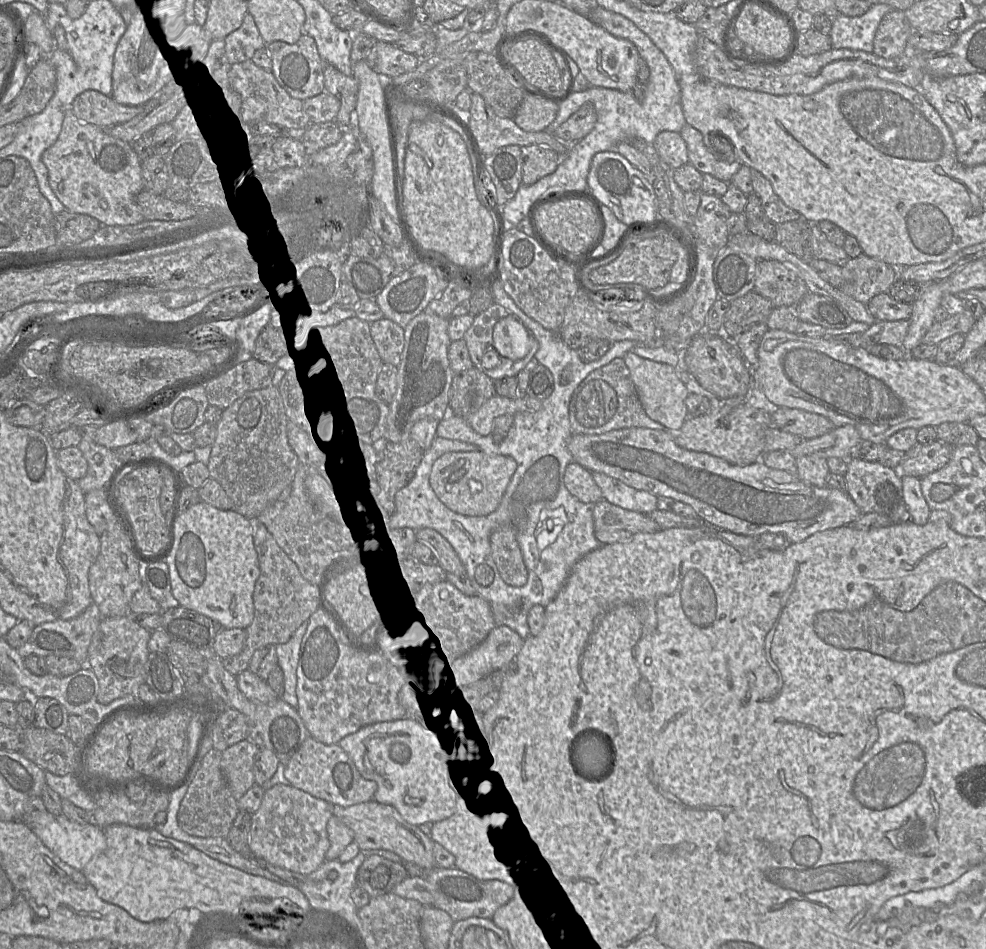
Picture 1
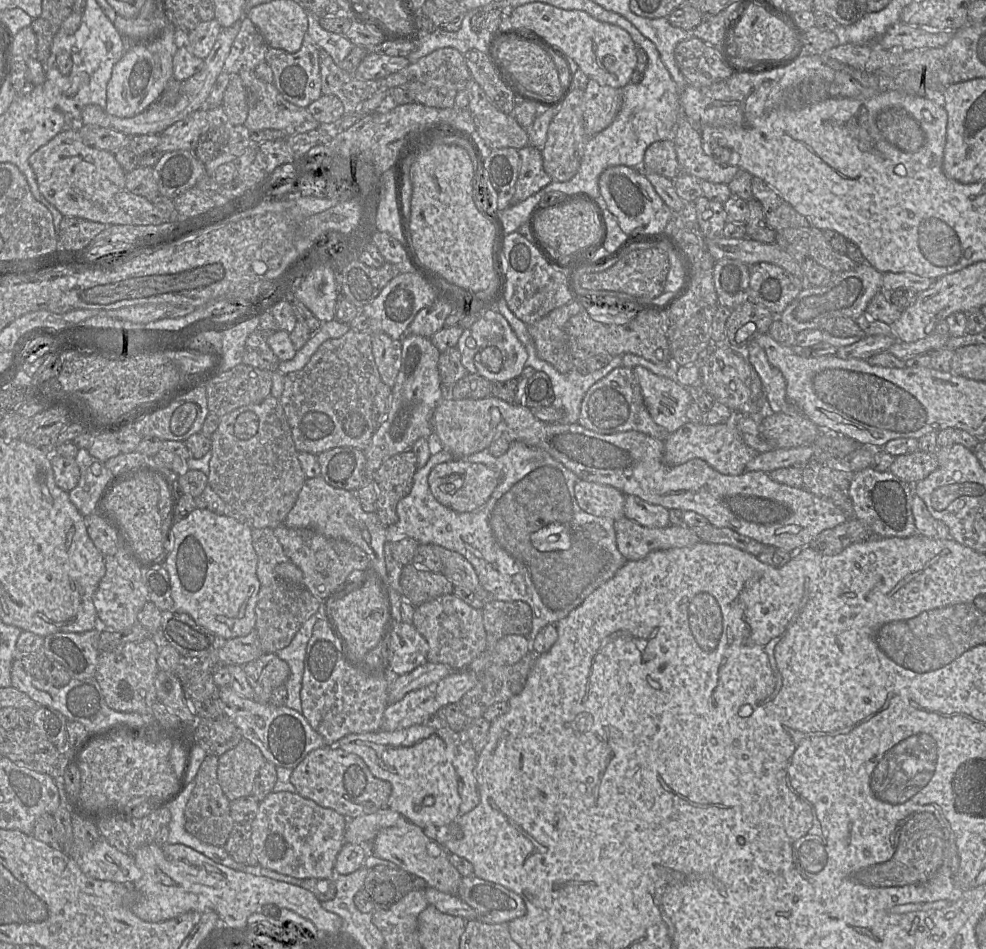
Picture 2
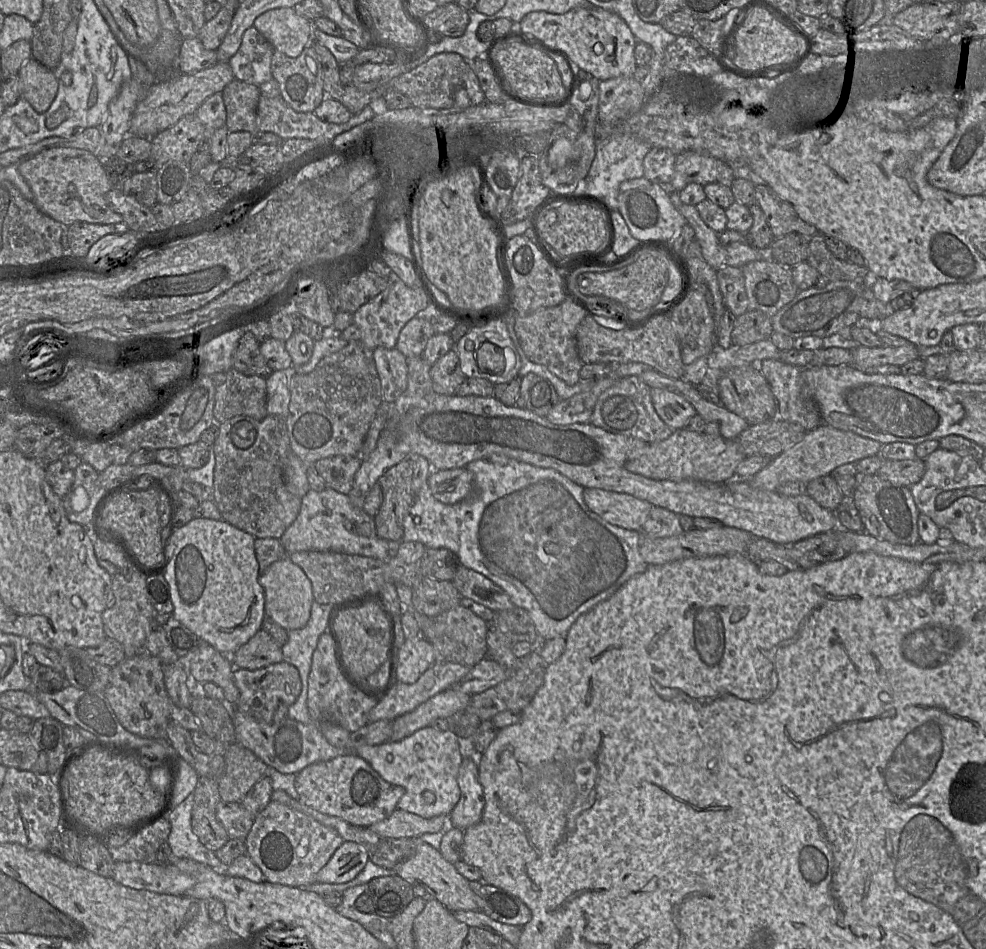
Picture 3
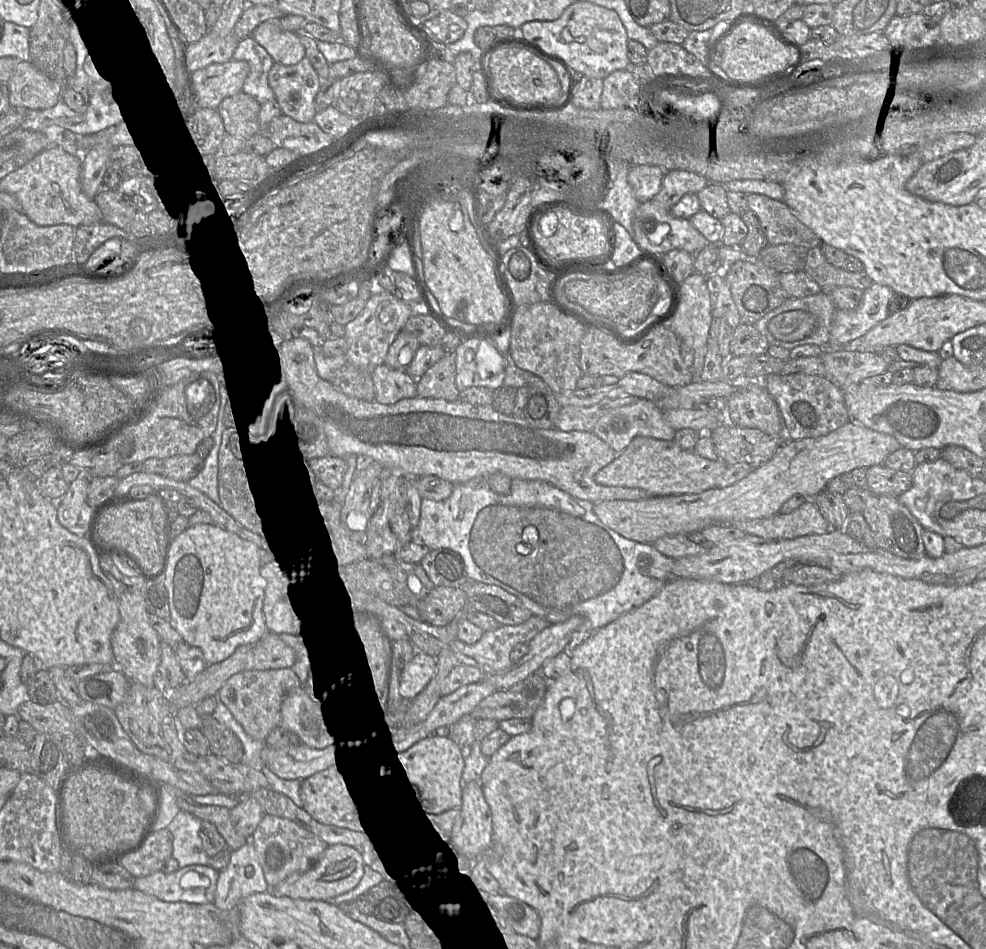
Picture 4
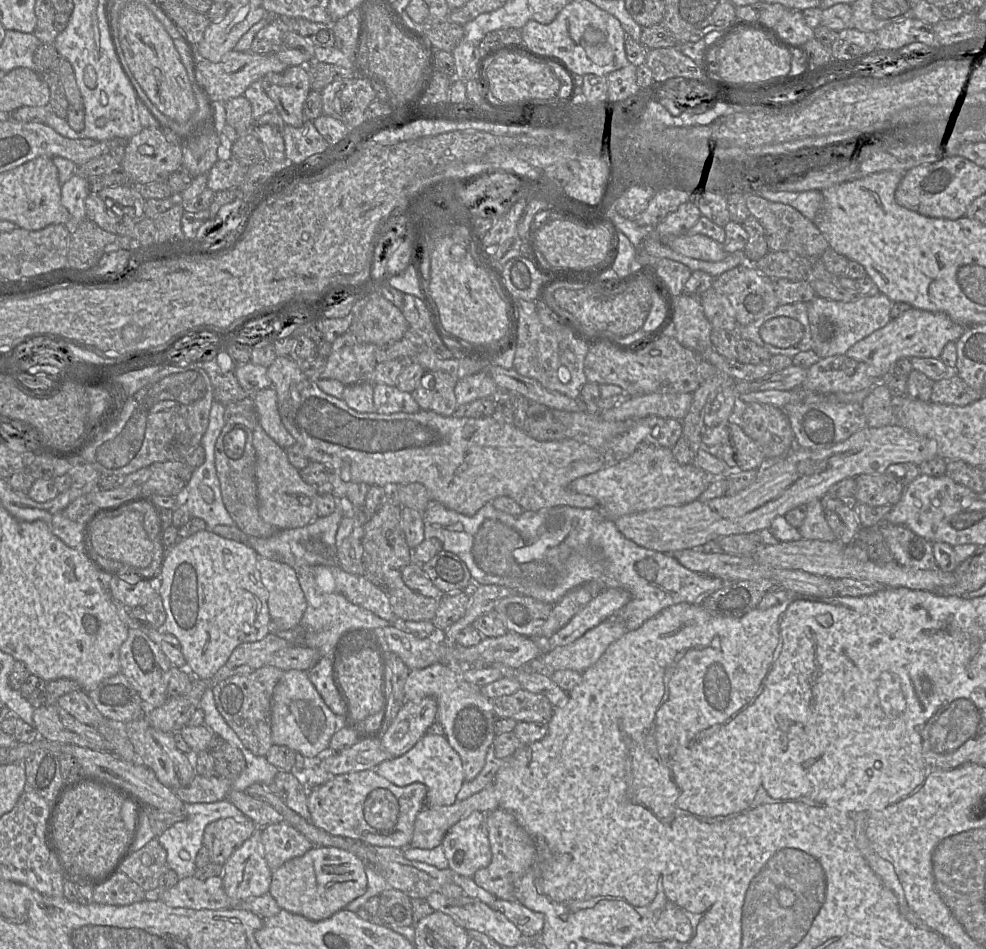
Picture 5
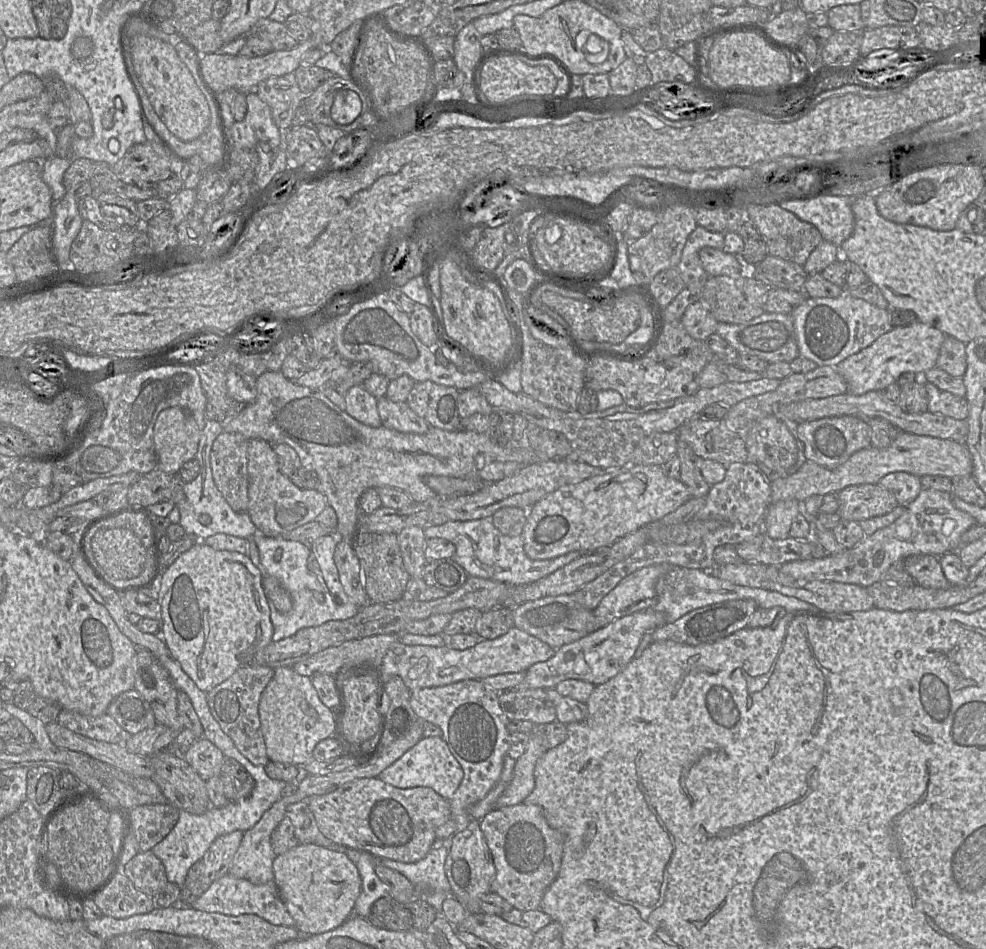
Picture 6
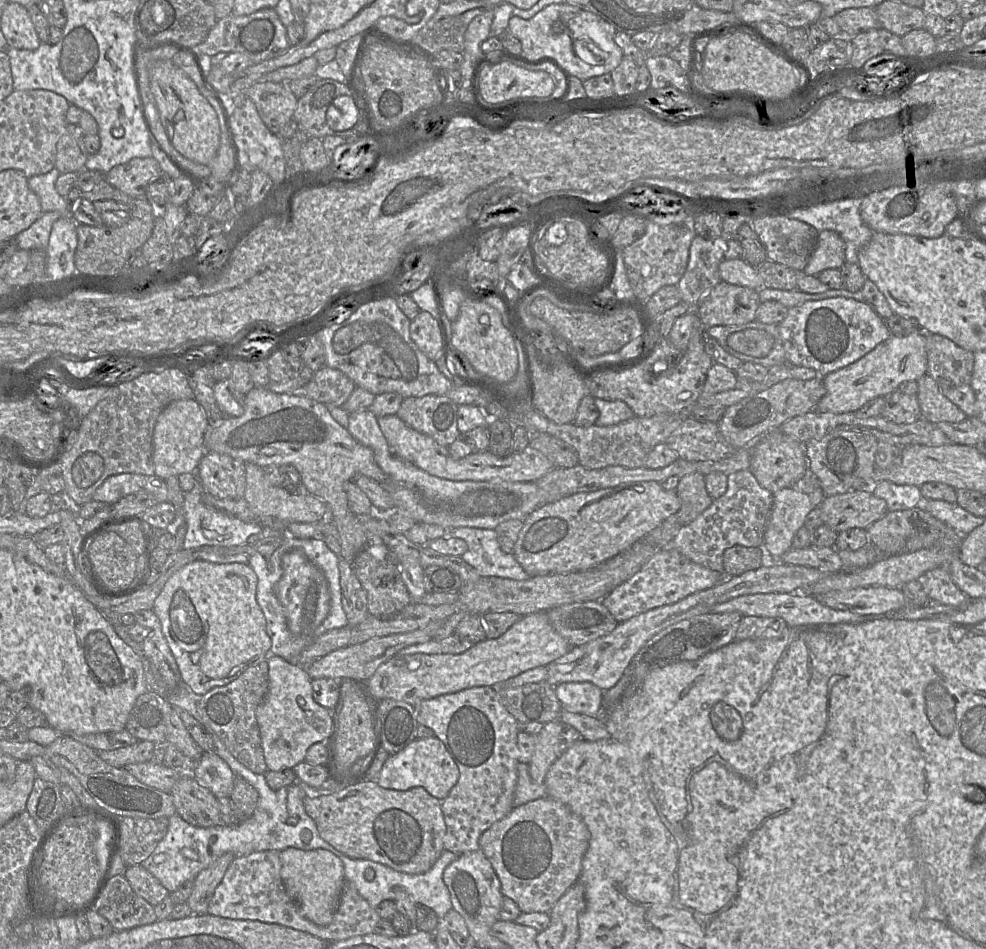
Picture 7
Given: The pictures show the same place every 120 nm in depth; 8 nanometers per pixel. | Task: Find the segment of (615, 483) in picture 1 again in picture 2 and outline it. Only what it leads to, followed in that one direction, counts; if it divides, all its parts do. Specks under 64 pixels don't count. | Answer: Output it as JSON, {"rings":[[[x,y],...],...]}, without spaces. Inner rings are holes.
{"rings":[[[625,495],[624,516],[646,527],[664,528],[670,525],[669,509],[635,495]]]}

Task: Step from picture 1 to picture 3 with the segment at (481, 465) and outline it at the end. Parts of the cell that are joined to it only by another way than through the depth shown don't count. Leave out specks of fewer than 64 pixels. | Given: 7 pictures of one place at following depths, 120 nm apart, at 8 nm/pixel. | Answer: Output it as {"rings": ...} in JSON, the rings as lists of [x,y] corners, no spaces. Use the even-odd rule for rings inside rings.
{"rings":[[[466,468],[433,471],[427,480],[435,499],[444,504],[456,504],[473,492],[473,474]]]}

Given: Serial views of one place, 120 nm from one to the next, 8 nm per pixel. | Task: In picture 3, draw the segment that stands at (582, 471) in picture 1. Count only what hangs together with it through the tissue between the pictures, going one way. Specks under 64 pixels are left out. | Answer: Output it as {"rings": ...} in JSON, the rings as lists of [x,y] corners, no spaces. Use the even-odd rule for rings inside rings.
{"rings":[[[584,488],[583,496],[587,506],[607,522],[638,532],[641,532],[652,508],[646,500],[600,488]]]}

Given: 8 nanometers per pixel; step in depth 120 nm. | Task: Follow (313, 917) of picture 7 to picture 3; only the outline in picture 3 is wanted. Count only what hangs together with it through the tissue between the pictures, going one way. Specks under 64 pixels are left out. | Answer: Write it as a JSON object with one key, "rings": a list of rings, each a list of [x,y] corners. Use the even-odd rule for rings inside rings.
{"rings":[[[344,841],[328,863],[316,874],[315,882],[341,884],[354,879],[365,867],[369,857],[357,843]]]}

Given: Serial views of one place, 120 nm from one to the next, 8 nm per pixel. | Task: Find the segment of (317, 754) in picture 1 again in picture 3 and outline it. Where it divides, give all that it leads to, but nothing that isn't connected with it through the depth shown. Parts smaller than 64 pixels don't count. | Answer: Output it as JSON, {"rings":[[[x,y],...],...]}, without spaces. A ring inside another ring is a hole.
{"rings":[[[346,753],[306,766],[296,774],[294,786],[301,803],[364,828],[388,818],[397,809],[397,803],[405,792],[402,786],[386,782],[368,762],[355,753]]]}

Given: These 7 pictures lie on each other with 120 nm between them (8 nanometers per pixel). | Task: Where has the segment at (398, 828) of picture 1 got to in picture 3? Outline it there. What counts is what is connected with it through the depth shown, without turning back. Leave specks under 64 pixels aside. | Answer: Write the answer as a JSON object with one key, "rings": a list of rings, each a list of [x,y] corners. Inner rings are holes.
{"rings":[[[415,839],[415,853],[407,860],[399,863],[393,870],[395,874],[405,879],[412,885],[422,883],[427,887],[427,892],[437,899],[451,912],[481,911],[480,898],[470,889],[469,881],[455,869],[455,866],[446,861],[440,851],[429,844]]]}

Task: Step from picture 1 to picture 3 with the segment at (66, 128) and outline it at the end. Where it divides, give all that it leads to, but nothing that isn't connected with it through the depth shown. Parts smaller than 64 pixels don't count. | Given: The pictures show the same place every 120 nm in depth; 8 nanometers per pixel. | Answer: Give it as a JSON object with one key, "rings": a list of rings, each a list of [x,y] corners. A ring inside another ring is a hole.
{"rings":[[[51,147],[22,161],[18,170],[34,194],[35,206],[54,220],[65,226],[87,222],[122,227],[122,216],[107,201],[107,193],[115,185],[105,161],[94,153],[78,148]]]}

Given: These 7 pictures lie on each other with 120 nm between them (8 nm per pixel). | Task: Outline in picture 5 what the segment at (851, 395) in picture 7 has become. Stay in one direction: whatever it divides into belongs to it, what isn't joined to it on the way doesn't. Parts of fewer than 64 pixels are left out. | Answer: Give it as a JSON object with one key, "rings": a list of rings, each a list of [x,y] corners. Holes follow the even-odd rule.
{"rings":[[[911,307],[869,336],[854,344],[846,355],[868,366],[868,375],[876,381],[886,378],[892,365],[901,358],[940,358],[948,342],[956,342],[967,327],[953,322],[946,314]]]}

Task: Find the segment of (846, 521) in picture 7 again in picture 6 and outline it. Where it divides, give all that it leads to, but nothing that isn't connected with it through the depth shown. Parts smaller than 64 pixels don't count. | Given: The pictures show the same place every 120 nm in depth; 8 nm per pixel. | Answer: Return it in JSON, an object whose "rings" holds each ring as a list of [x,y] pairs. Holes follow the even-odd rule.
{"rings":[[[879,484],[848,486],[837,493],[841,520],[856,521],[882,516],[899,506],[895,496]]]}

